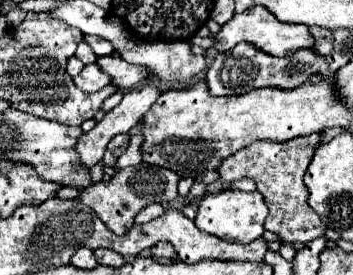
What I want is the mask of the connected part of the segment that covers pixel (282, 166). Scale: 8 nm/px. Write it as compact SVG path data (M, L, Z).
M321 134L301 136L287 142L271 142L271 140L259 140L251 146L235 152L227 160L223 160L219 174L221 180L209 184L209 192L221 192L225 190L233 180L239 178L253 178L257 184L257 190L265 196L265 204L269 208L269 216L265 220L265 230L271 230L281 236L283 242L311 242L325 234L325 224L321 218L309 208L309 192L305 188L303 176L307 172L307 166L311 164L313 150L321 142Z

